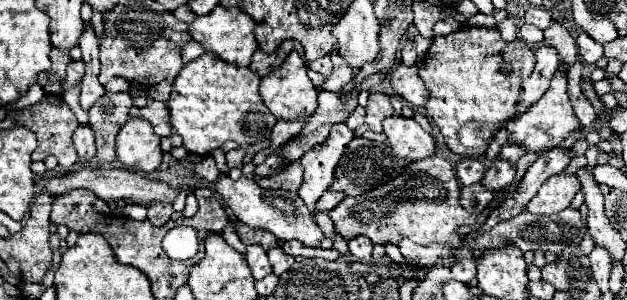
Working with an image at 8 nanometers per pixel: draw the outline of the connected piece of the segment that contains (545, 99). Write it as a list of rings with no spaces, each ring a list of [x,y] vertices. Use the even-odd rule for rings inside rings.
[[[559,66],[557,74],[553,76],[547,92],[539,98],[539,102],[535,102],[525,114],[513,118],[505,128],[511,132],[511,142],[525,146],[527,152],[543,152],[543,150],[549,150],[549,148],[557,146],[563,138],[567,138],[573,130],[581,128],[579,122],[577,122],[577,116],[573,114],[571,102],[569,102],[565,66]]]

